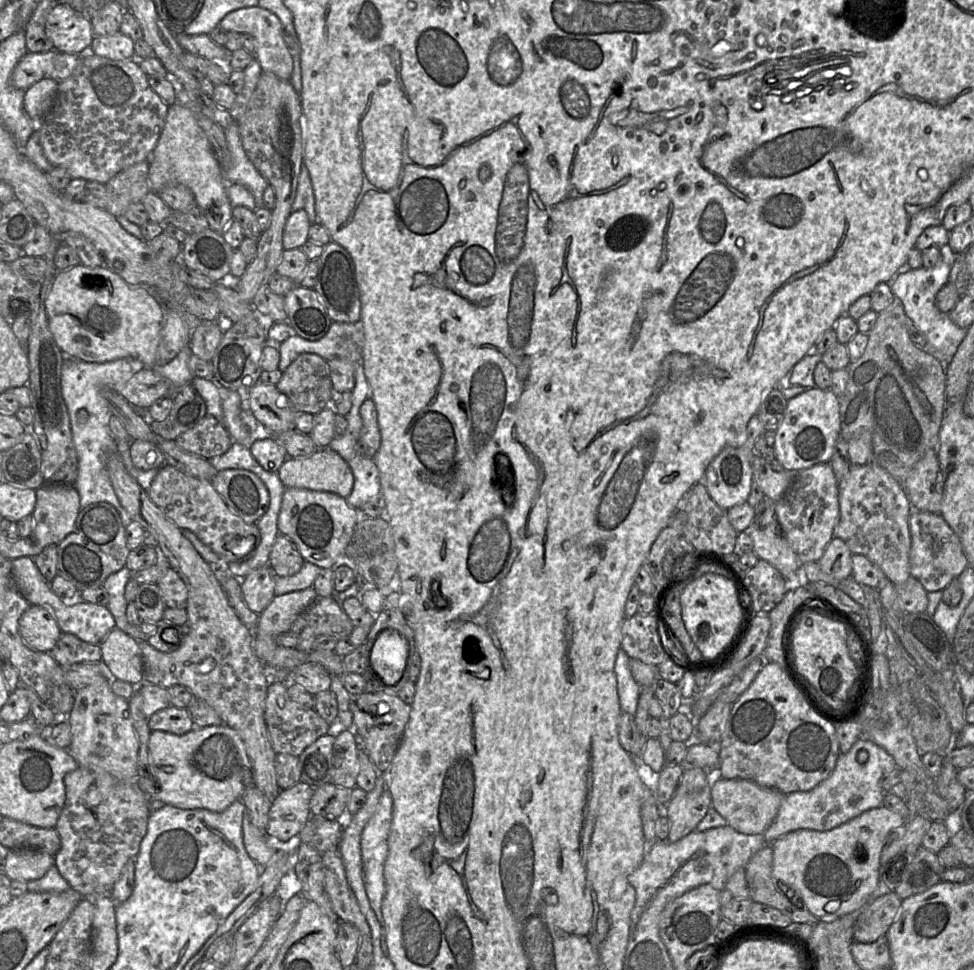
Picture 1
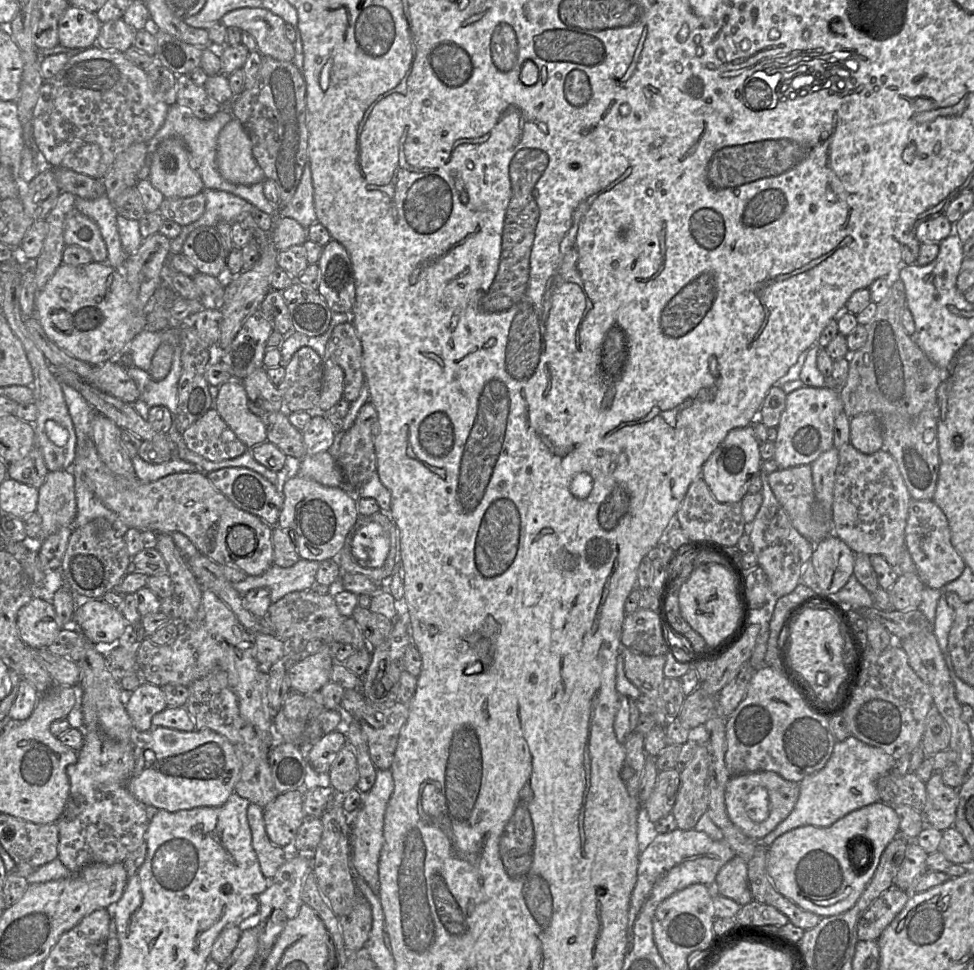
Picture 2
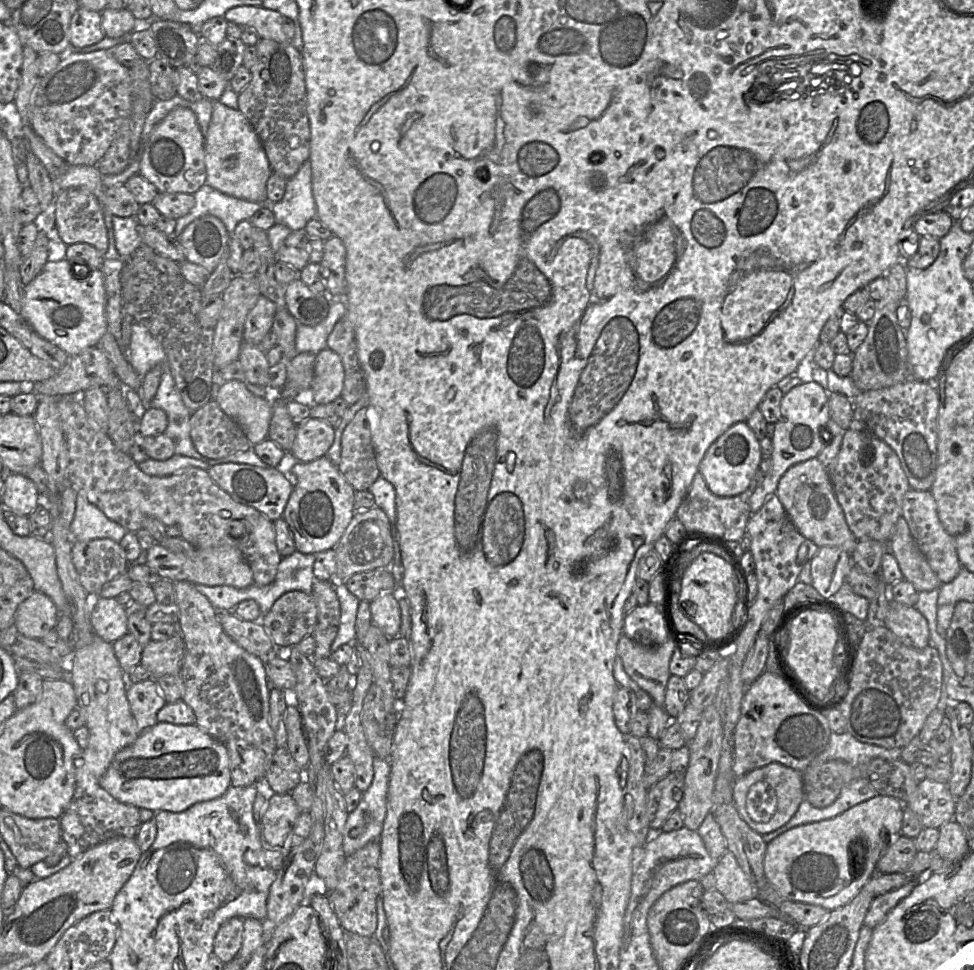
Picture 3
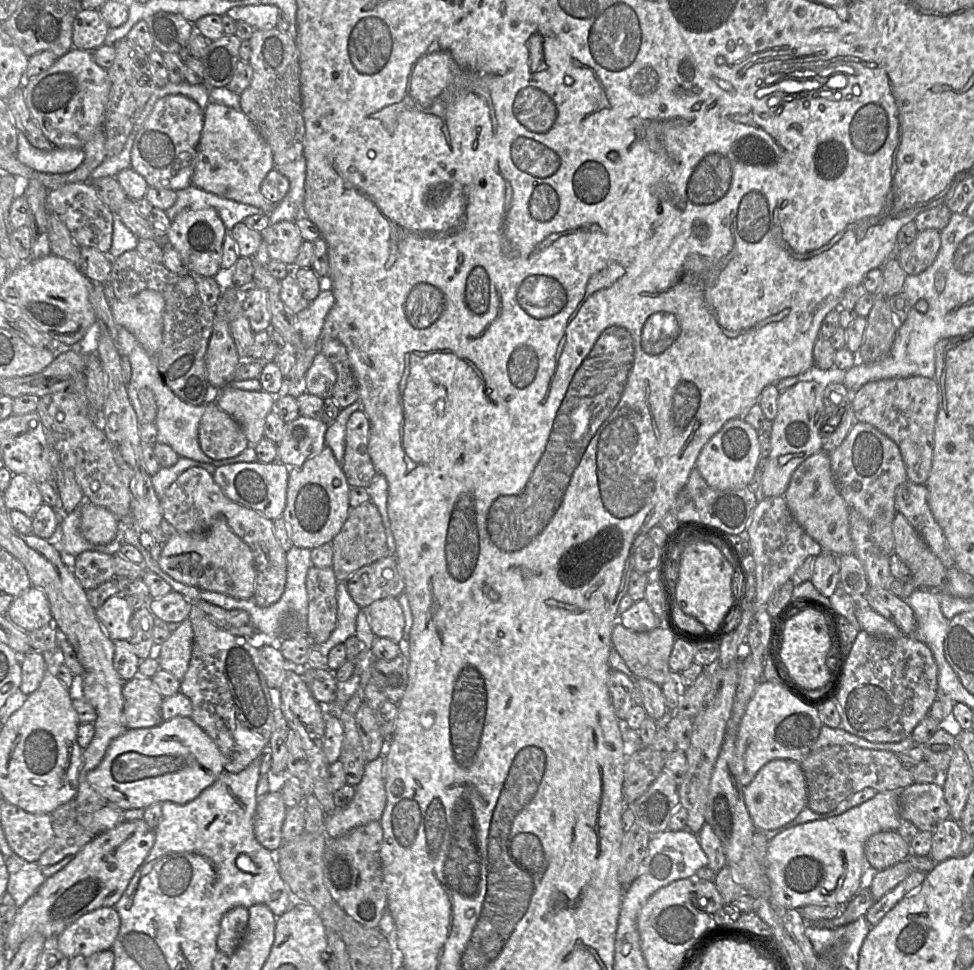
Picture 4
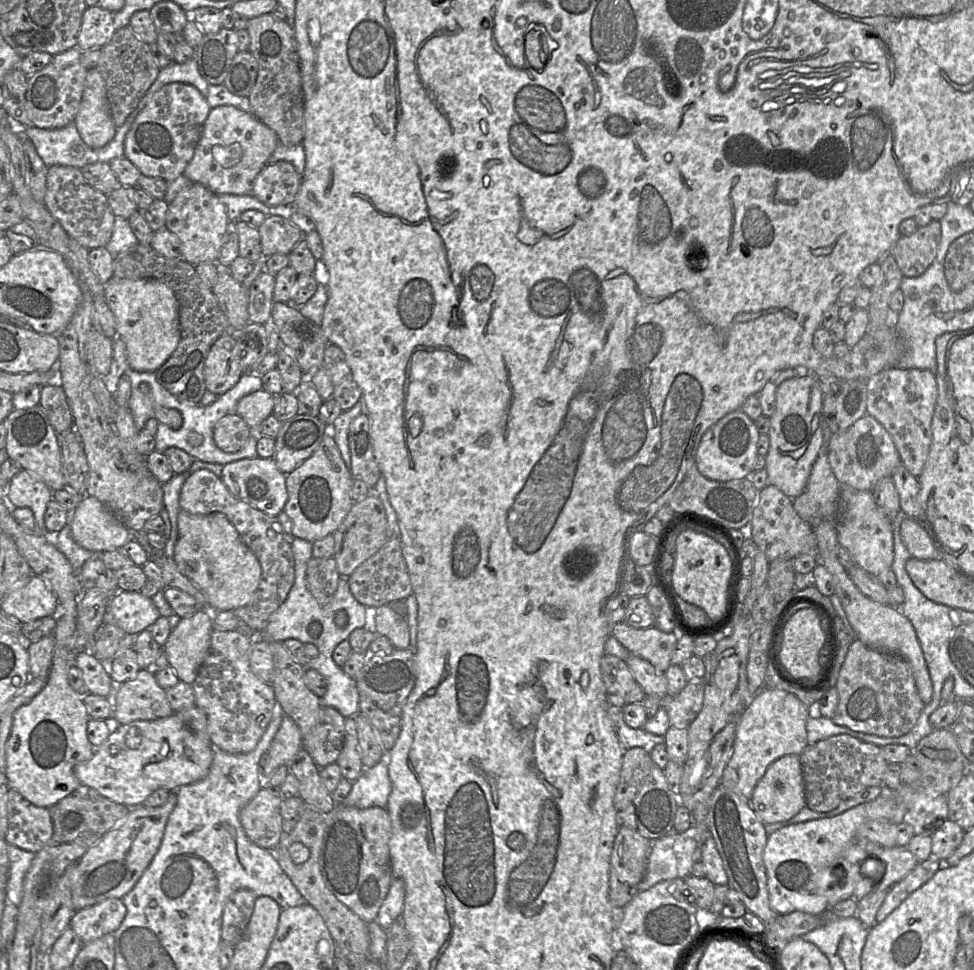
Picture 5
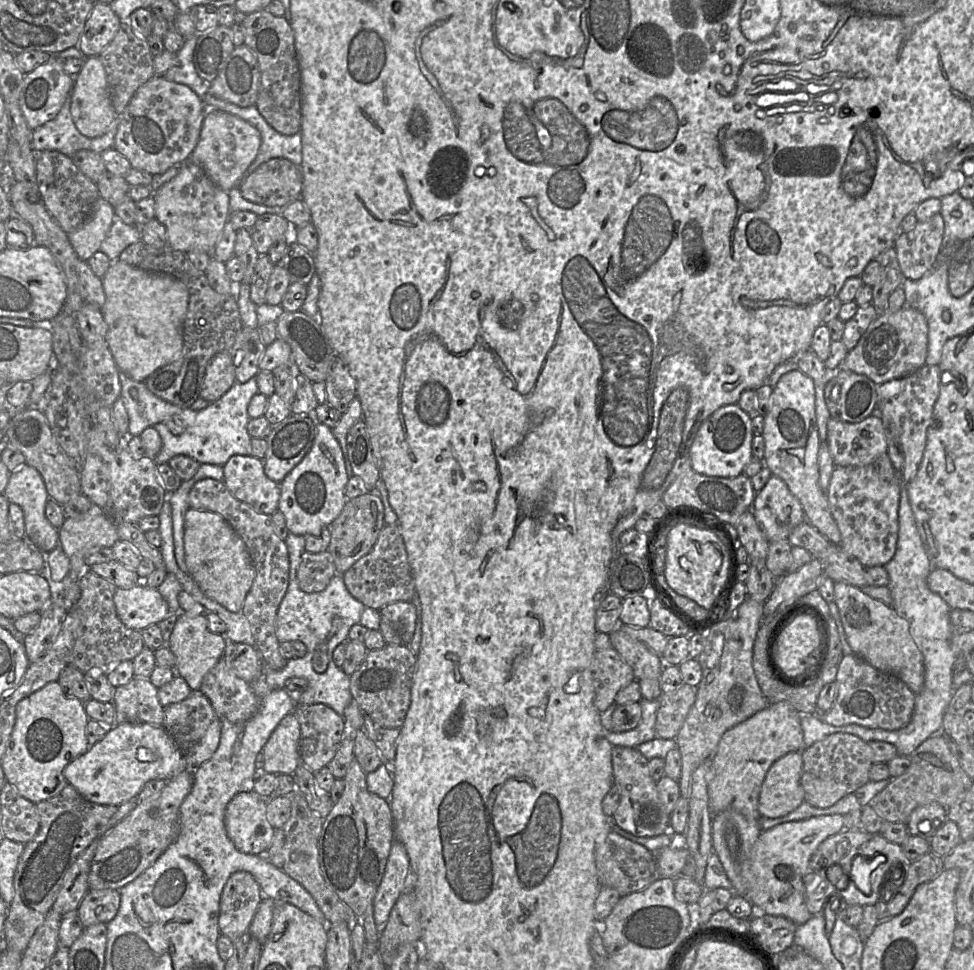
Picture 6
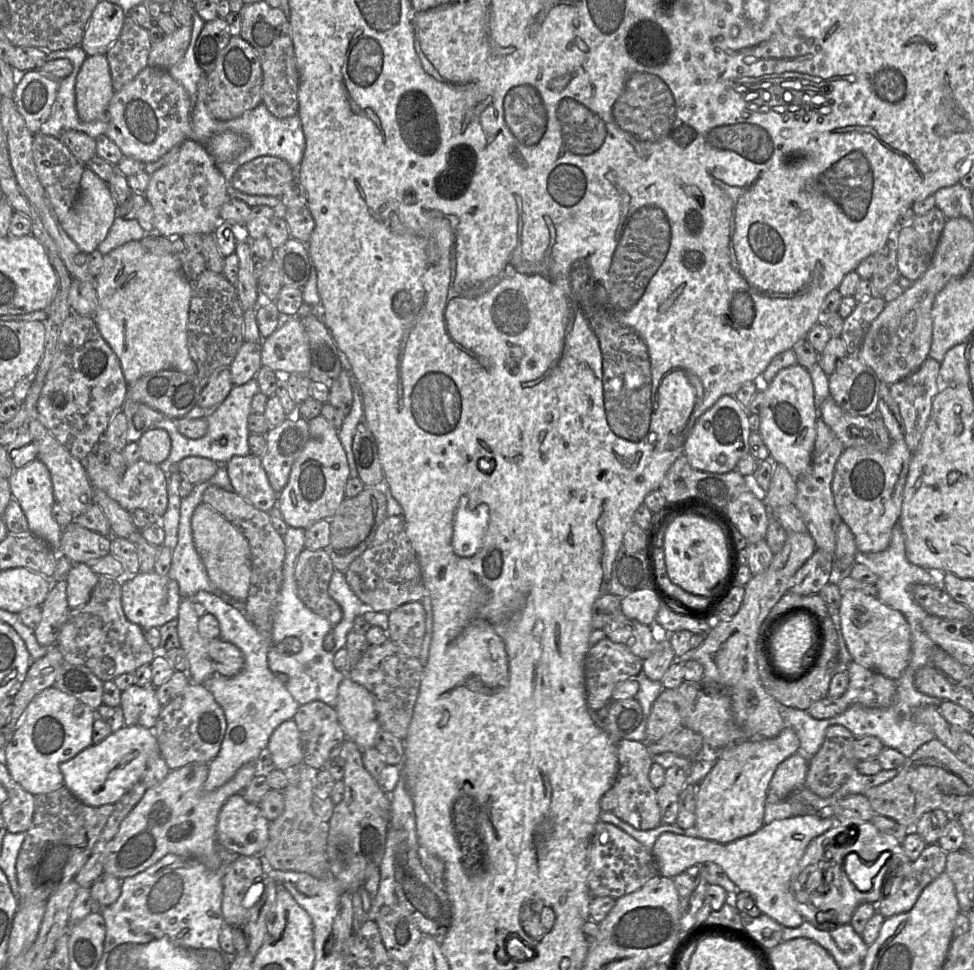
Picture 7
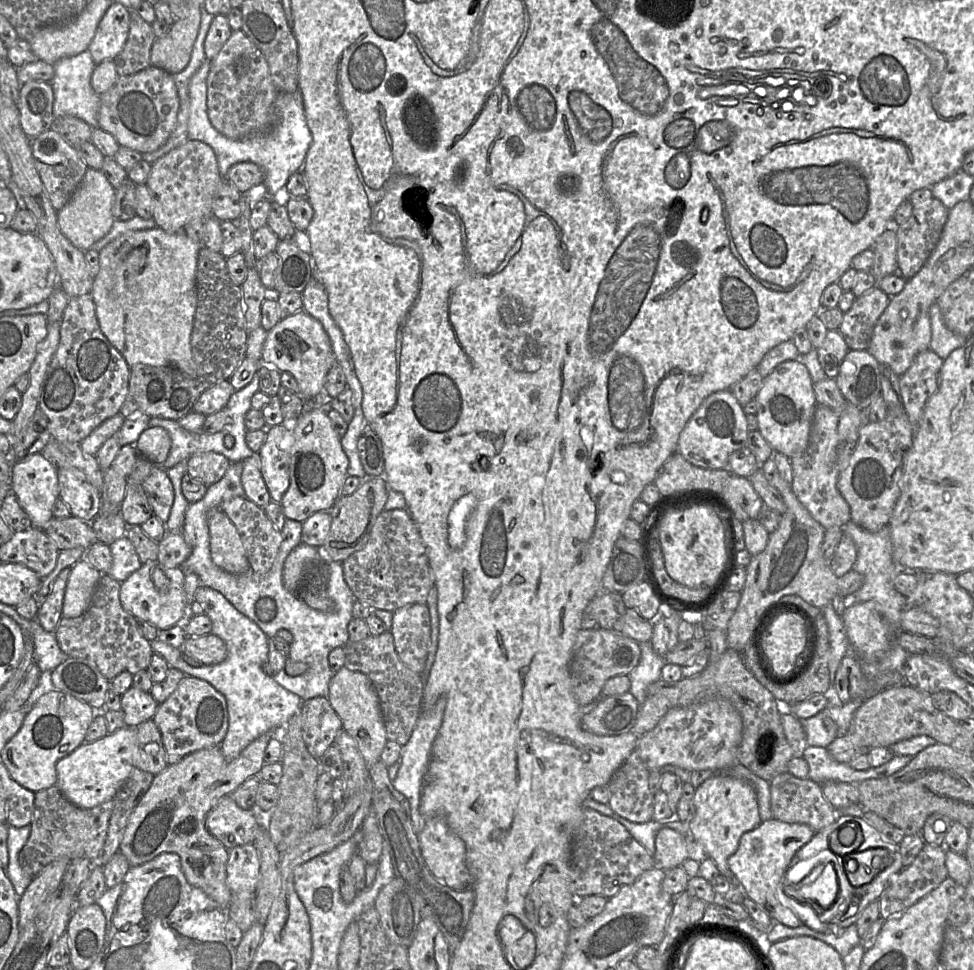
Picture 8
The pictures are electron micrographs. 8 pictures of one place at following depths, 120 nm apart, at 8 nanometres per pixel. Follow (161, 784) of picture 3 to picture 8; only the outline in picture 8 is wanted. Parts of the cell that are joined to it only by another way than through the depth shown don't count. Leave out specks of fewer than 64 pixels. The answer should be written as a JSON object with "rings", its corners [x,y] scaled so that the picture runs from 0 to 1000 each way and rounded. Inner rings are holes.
{"rings":[[[130,749],[99,764],[84,766],[57,787],[57,811],[83,834],[93,834],[115,825],[138,792],[136,779],[139,767],[140,753]]]}

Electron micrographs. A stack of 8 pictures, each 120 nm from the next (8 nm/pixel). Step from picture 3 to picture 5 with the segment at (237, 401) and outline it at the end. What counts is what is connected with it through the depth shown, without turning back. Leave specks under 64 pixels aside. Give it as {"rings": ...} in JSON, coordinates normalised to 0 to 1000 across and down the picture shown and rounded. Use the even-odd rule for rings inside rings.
{"rings":[[[269,401],[269,402],[265,402],[260,405],[257,405],[251,408],[249,410],[247,410],[243,416],[242,427],[244,427],[256,439],[257,448],[262,451],[265,454],[268,451],[274,451],[274,449],[267,449],[266,440],[269,437],[269,435],[280,426],[280,421],[281,421],[281,408]]]}

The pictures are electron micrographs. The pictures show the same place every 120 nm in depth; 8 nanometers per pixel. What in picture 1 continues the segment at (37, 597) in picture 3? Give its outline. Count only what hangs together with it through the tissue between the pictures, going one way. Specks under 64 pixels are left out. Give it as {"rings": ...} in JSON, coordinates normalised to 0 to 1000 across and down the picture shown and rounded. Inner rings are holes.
{"rings":[[[31,624],[21,636],[20,653],[31,668],[45,673],[51,673],[64,655],[55,635],[39,624]]]}

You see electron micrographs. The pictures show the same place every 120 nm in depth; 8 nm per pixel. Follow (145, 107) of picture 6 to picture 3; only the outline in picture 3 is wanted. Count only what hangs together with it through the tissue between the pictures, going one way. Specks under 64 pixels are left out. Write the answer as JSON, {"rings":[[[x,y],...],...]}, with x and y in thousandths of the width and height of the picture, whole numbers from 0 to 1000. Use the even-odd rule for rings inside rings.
{"rings":[[[182,110],[158,132],[148,152],[143,179],[156,189],[162,199],[198,201],[211,189],[209,140],[197,113]]]}

